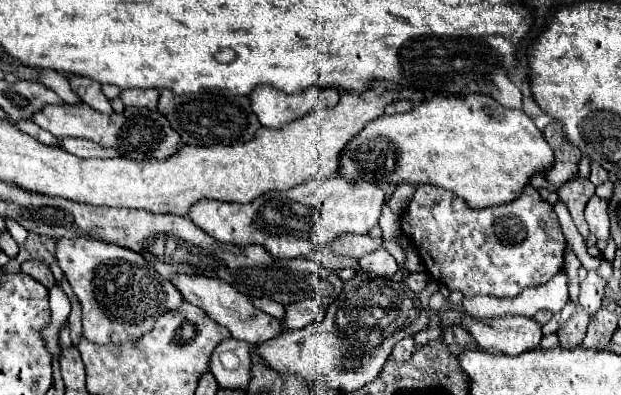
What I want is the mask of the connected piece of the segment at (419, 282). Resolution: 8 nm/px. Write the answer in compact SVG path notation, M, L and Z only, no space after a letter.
M405 273L403 275L403 283L415 291L415 293L421 293L425 289L425 275L423 273Z

